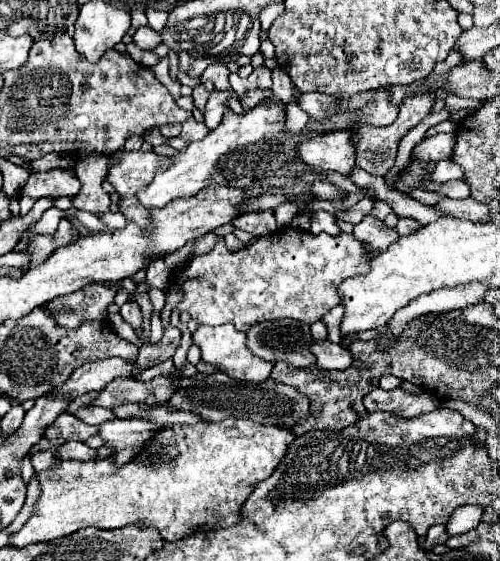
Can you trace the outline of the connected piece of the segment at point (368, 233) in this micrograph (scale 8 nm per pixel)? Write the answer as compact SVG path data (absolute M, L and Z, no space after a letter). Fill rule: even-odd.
M365 216L363 222L355 226L353 236L363 244L369 244L371 250L377 250L377 252L385 252L385 248L389 248L389 244L397 242L399 238L395 228L387 228L381 220L373 216Z

